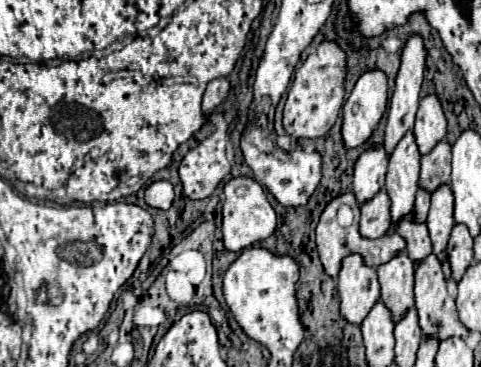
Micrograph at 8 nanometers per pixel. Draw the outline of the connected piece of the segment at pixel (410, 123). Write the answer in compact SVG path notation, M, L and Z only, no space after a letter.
M412 34L408 42L404 44L400 52L400 70L396 76L396 86L394 94L390 98L390 110L388 110L388 122L386 122L386 138L384 138L384 148L390 154L394 146L402 140L402 136L414 128L414 116L418 110L418 98L420 98L420 86L424 80L424 62L426 62L426 46L420 34Z

